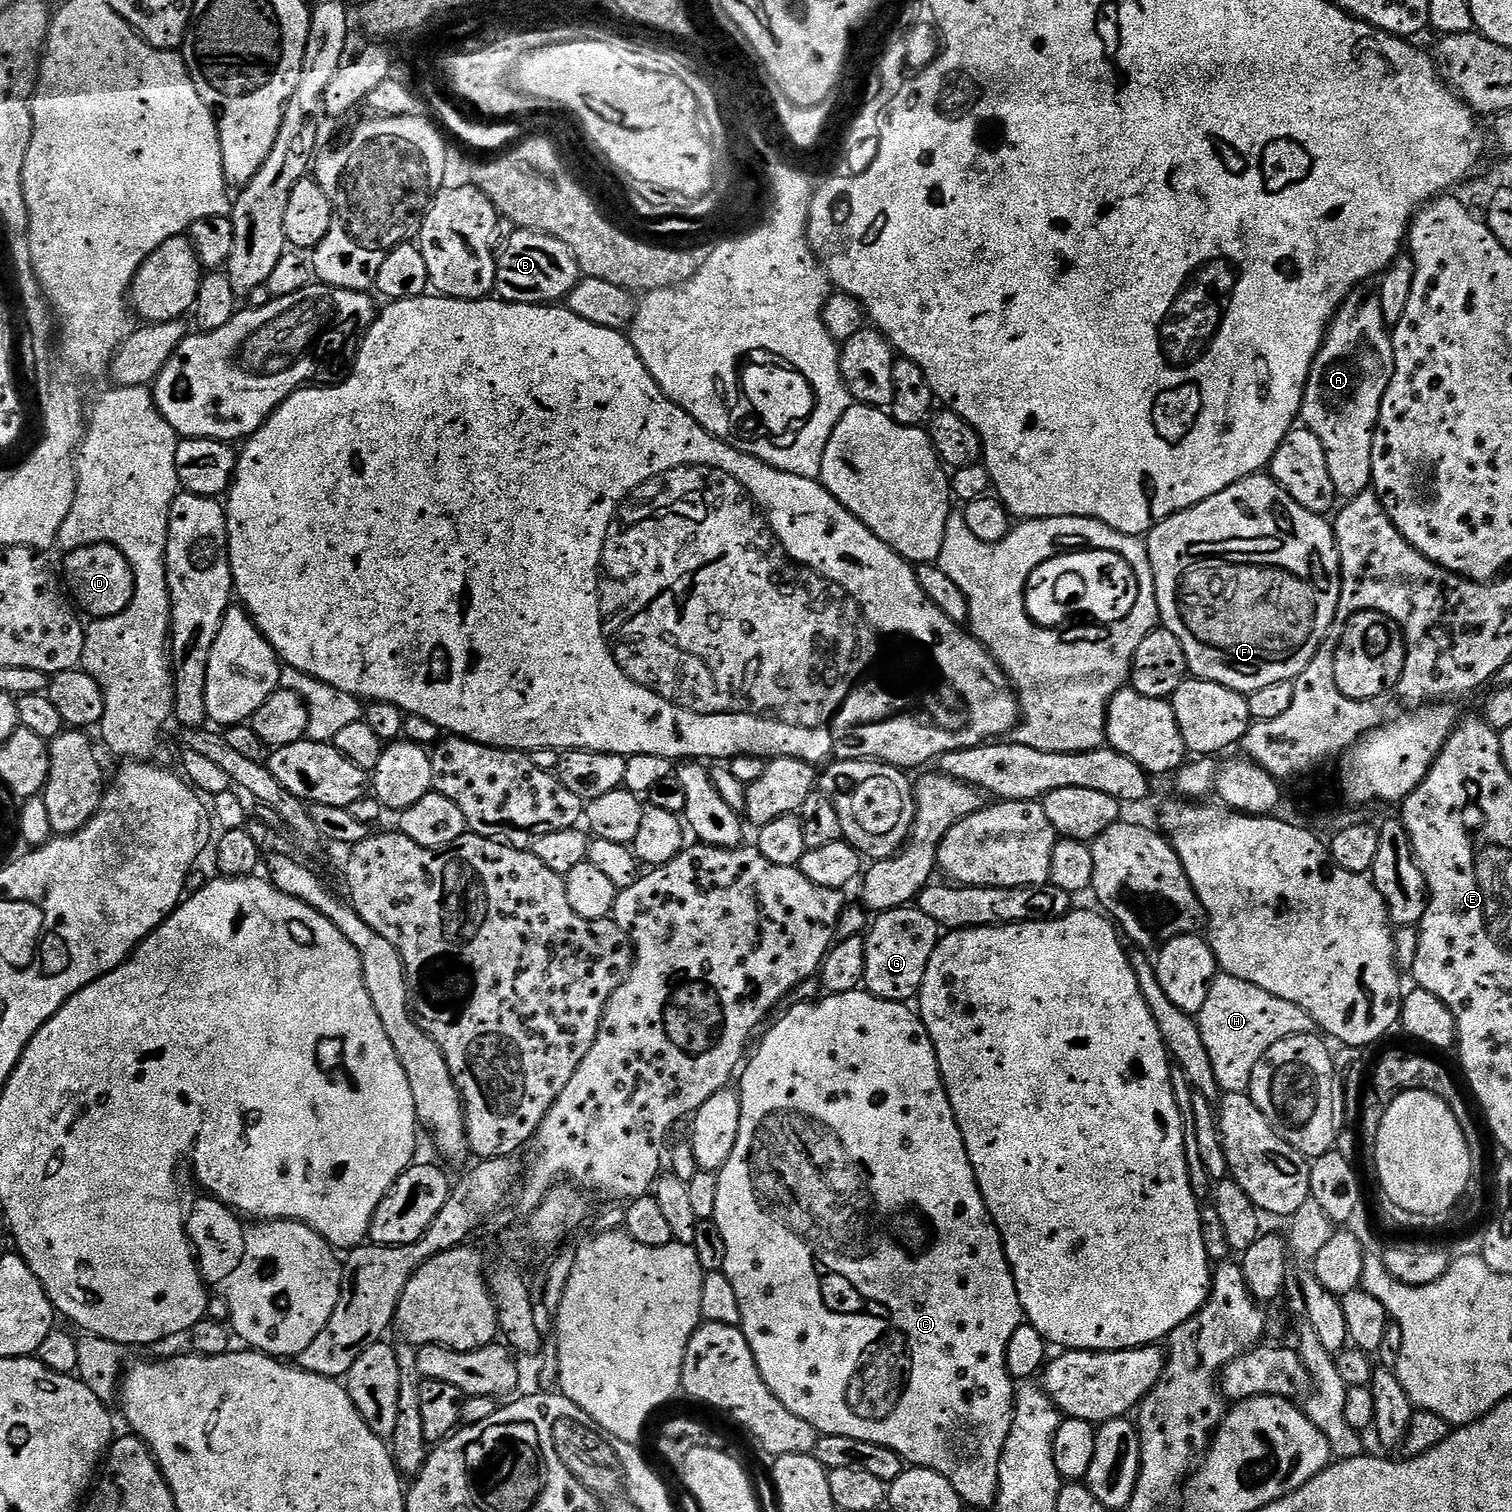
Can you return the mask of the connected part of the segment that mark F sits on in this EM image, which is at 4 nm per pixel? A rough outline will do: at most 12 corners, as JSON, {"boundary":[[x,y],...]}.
{"boundary":[[1268,474],[1147,533],[1189,673],[1295,681],[1336,533]]}

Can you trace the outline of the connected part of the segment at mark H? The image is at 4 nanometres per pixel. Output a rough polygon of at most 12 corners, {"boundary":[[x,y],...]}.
{"boundary":[[1214,978],[1198,1014],[1221,1093],[1248,1092],[1274,1042],[1310,1014],[1254,982]]}

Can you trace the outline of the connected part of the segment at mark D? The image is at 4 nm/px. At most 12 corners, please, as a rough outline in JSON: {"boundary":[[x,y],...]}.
{"boundary":[[112,544],[73,548],[60,566],[77,607],[117,616],[133,600],[129,560]]}

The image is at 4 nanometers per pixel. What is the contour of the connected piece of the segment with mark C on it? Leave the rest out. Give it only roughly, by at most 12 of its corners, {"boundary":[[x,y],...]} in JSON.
{"boundary":[[796,1002],[714,1219],[766,1386],[996,1507],[1026,1320],[919,1011]]}

